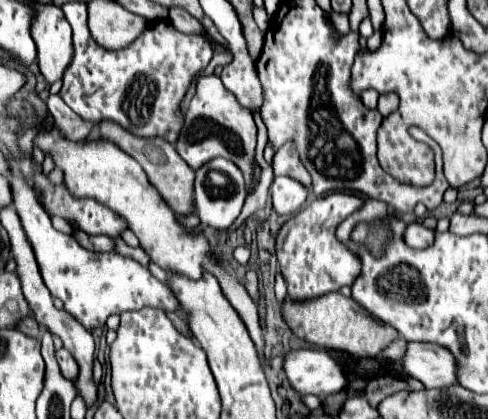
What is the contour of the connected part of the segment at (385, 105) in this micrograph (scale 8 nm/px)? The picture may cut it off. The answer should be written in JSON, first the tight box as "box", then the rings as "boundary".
{"box":[378,93,398,117],"boundary":[[[386,93],[386,95],[380,95],[380,101],[378,101],[378,111],[386,117],[390,115],[394,109],[398,107],[398,95],[396,93]]]}

